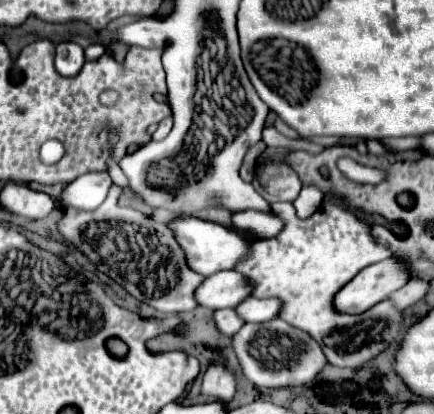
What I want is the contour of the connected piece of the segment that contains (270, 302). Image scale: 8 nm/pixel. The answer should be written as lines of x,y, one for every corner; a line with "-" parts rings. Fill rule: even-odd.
248,297
244,303
236,307
236,311
244,321
264,323
268,319
276,319
280,313
280,307
282,307
282,301
276,297
266,297
266,299

